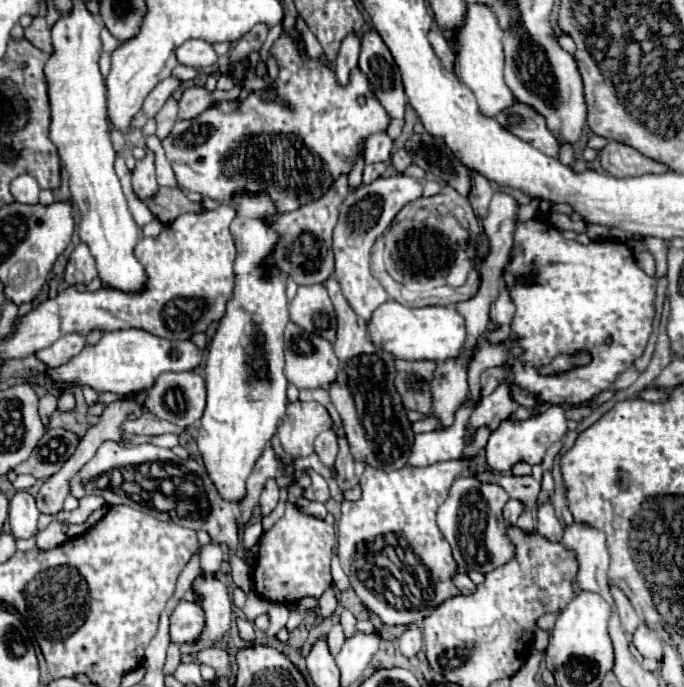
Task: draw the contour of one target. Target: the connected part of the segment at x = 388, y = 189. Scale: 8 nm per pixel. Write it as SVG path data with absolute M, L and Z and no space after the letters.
M391 175L379 177L371 185L361 185L353 189L347 199L343 201L339 223L333 231L333 251L335 251L335 279L341 285L345 299L349 301L351 309L357 313L359 323L365 327L371 321L373 311L383 305L389 297L379 281L371 275L371 247L375 239L387 229L393 217L405 207L409 201L421 197L421 181L407 177L407 175Z

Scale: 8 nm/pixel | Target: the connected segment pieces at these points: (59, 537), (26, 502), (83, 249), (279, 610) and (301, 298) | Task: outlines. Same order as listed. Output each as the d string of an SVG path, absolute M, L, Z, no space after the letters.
M53 521L47 529L37 533L37 541L35 543L41 549L55 549L59 543L65 543L65 541L67 541L67 535L63 531L63 525Z
M27 491L15 493L9 503L9 525L17 539L29 539L37 533L39 509L35 505L35 497Z
M79 243L69 257L69 263L65 269L65 281L69 285L75 285L75 283L89 285L95 277L97 277L95 259L89 253L89 247L85 243Z
M271 603L271 607L269 607L269 619L270 625L266 634L268 636L275 636L281 627L287 623L287 619L289 619L287 607L283 603Z
M323 285L299 287L295 298L289 303L289 317L293 323L313 333L317 327L325 329L325 339L333 343L337 331L337 319L331 299Z

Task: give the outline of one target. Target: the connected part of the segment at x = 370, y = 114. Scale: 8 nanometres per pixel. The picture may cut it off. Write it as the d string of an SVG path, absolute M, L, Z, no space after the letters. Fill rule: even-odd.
M281 33L269 53L275 57L279 73L277 79L267 87L267 91L277 91L277 99L265 99L249 93L243 101L221 101L207 107L195 119L179 119L169 137L163 139L163 149L169 163L173 165L181 189L199 191L215 201L233 201L243 193L267 193L275 203L277 213L289 213L323 197L339 175L347 175L351 171L351 163L355 163L363 153L365 139L373 133L387 131L391 117L373 95L369 79L359 67L351 71L347 85L339 85L333 67L323 59L311 59L307 49L303 45L297 45L297 41L289 33ZM359 97L365 97L363 105L359 105Z

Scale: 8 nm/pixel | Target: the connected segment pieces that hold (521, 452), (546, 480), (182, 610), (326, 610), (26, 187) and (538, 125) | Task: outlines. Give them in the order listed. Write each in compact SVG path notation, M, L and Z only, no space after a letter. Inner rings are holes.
M549 405L545 411L541 411L537 417L533 419L525 419L525 421L501 421L501 425L493 431L493 435L489 437L489 443L485 447L487 451L487 463L493 471L509 471L515 463L529 463L529 465L539 465L547 453L547 449L561 441L567 435L567 417L565 417L565 409L561 405Z
M543 473L543 483L541 483L541 491L539 491L539 499L537 499L537 505L543 505L543 503L549 503L553 499L553 477L551 473Z
M179 601L169 621L169 639L177 645L195 639L195 635L203 631L203 611L199 611L199 607L189 601Z
M327 589L327 591L319 597L319 613L321 613L321 617L333 615L333 613L335 613L335 607L337 607L335 593L333 593L333 589Z
M19 175L11 181L11 195L19 203L35 205L39 201L39 185L31 175Z
M517 103L515 107L509 107L507 111L499 113L497 119L507 131L531 143L535 149L543 151L549 157L559 157L559 149L561 149L559 139L547 129L545 117L537 115L529 105Z

